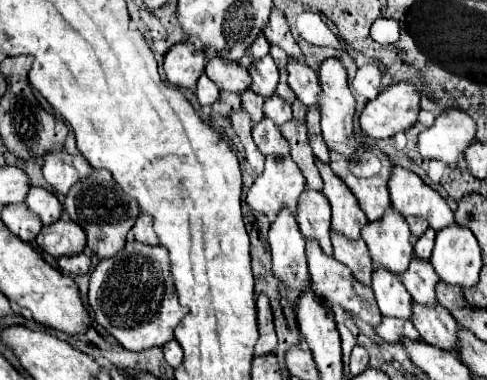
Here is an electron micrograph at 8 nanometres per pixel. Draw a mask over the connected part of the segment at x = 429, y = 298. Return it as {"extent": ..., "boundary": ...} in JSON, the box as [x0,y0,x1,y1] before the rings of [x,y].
{"extent":[400,257,438,307],"boundary":[[[414,257],[412,265],[408,265],[408,269],[400,275],[400,279],[416,303],[426,307],[432,307],[438,303],[436,299],[438,277],[430,261],[420,261],[418,257]]]}

